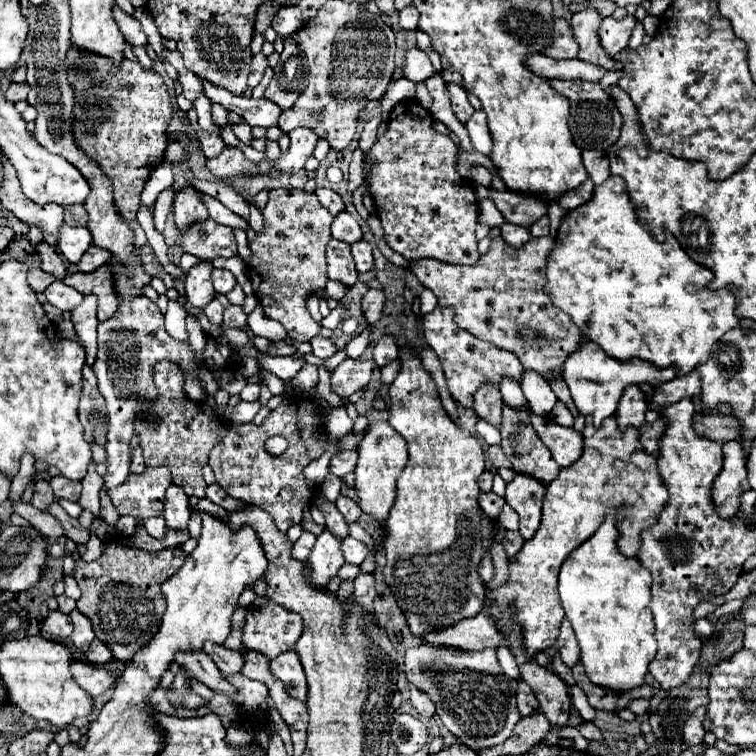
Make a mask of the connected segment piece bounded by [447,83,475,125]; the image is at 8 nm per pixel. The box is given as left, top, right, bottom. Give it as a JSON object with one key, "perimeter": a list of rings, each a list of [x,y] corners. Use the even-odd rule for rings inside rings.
{"perimeter":[[[447,83],[447,91],[449,91],[449,97],[451,97],[451,109],[455,113],[455,117],[465,125],[469,121],[469,117],[473,115],[473,107],[467,99],[467,93],[461,85],[455,85],[455,83]]]}

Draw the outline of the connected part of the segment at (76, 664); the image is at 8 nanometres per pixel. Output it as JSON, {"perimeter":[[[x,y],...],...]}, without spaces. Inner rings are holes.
{"perimeter":[[[73,661],[71,673],[73,673],[75,681],[93,697],[105,693],[119,679],[119,671],[111,671],[111,669],[105,669],[105,667],[95,667],[95,665],[81,663],[81,661]]]}

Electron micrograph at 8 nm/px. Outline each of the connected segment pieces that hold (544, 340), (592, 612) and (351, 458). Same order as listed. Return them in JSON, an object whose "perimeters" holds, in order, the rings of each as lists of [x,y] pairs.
{"perimeters":[[[[495,237],[485,255],[479,257],[473,265],[441,265],[441,261],[413,261],[413,273],[421,281],[423,287],[431,289],[439,299],[441,307],[451,307],[455,311],[453,321],[469,331],[473,337],[481,341],[489,341],[497,349],[509,351],[519,357],[521,365],[527,371],[539,373],[543,379],[549,375],[563,375],[565,359],[575,353],[585,339],[581,329],[573,325],[573,319],[567,313],[561,313],[549,297],[545,297],[545,261],[549,257],[549,249],[553,249],[553,237],[539,237],[525,243],[521,249],[515,249],[503,241],[503,237]]],[[[629,507],[609,515],[593,537],[571,551],[559,573],[561,607],[579,641],[585,673],[591,683],[619,695],[645,685],[647,667],[657,653],[655,623],[649,609],[651,573],[641,569],[635,559],[621,555],[615,543],[619,537],[615,523],[623,511]]],[[[347,451],[347,453],[335,453],[333,457],[333,475],[343,477],[355,469],[357,463],[357,451]]]]}

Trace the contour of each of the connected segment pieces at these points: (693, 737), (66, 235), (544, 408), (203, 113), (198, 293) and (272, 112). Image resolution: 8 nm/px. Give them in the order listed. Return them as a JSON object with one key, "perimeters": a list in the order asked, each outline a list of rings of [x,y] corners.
{"perimeters":[[[[697,707],[689,719],[685,721],[683,727],[683,743],[689,747],[695,747],[701,743],[705,731],[703,731],[703,717],[705,717],[705,707]]],[[[71,225],[59,227],[57,251],[61,251],[69,263],[77,263],[81,255],[89,249],[89,245],[91,245],[91,233],[87,227],[71,227]]],[[[523,371],[523,381],[521,389],[525,393],[525,399],[535,415],[549,415],[557,403],[555,393],[551,391],[547,381],[541,381],[535,373],[525,373]]],[[[199,95],[199,97],[193,101],[193,105],[195,105],[195,111],[197,111],[197,115],[199,115],[199,127],[201,127],[201,129],[221,131],[221,127],[213,125],[213,121],[211,121],[212,102],[209,101],[205,95]]],[[[201,261],[197,267],[193,267],[187,273],[185,295],[187,295],[187,301],[197,309],[205,309],[205,305],[215,299],[213,285],[211,285],[211,269],[213,269],[211,263]]],[[[201,81],[203,93],[213,101],[219,103],[221,107],[225,107],[227,111],[235,112],[241,115],[251,127],[275,127],[277,119],[281,115],[281,109],[277,109],[277,105],[273,105],[273,101],[265,101],[261,99],[251,99],[243,95],[231,95],[229,91],[215,87],[209,81]]]]}

